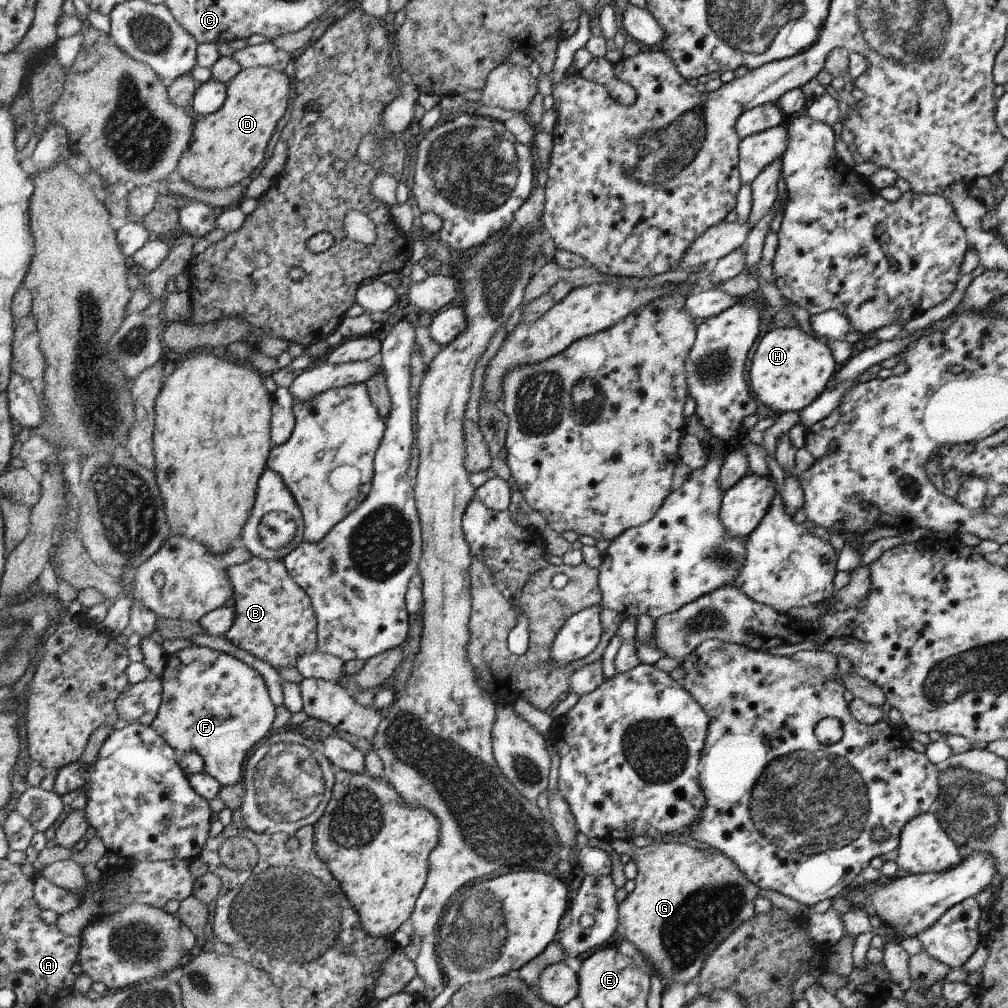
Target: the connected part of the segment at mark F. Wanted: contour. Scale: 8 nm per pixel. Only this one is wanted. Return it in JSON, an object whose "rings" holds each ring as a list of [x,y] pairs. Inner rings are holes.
{"rings":[[[191,647],[180,649],[180,652],[202,652],[202,658],[194,658],[186,664],[186,660],[180,660],[178,656],[168,658],[166,670],[160,676],[163,683],[162,706],[156,715],[152,728],[156,729],[160,736],[164,737],[172,748],[182,754],[186,751],[196,751],[204,759],[204,771],[213,776],[221,786],[231,787],[242,781],[242,766],[248,756],[248,752],[261,742],[262,738],[270,732],[274,722],[274,703],[268,696],[268,688],[257,670],[246,666],[232,655],[210,648],[199,647],[192,650]]]}

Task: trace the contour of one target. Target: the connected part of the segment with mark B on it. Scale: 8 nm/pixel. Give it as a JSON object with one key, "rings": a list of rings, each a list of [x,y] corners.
{"rings":[[[252,557],[229,567],[232,592],[235,594],[235,619],[224,638],[274,668],[295,667],[304,655],[318,648],[318,617],[311,597],[296,584],[283,559]]]}

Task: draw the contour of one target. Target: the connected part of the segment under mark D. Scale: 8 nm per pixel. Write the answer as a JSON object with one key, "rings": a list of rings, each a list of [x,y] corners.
{"rings":[[[252,67],[242,69],[227,85],[227,99],[215,113],[201,117],[196,121],[196,140],[192,148],[188,147],[188,156],[184,156],[184,164],[180,164],[178,174],[183,180],[196,188],[212,192],[214,189],[224,190],[248,178],[266,158],[266,146],[270,136],[278,124],[278,120],[286,114],[290,100],[290,80],[286,74],[272,67]]]}

